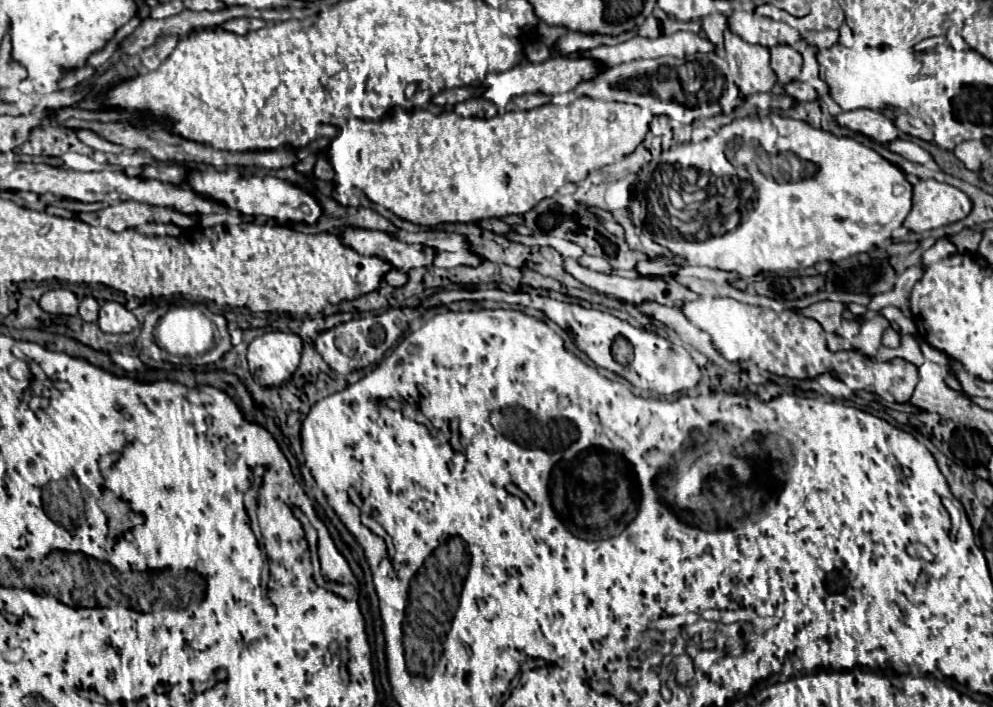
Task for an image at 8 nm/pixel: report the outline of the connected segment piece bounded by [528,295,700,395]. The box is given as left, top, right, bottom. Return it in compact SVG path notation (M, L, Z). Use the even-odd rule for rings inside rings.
M530 295L528 305L544 309L552 321L556 321L574 337L576 347L584 351L598 367L618 373L638 389L656 391L660 395L672 395L682 389L692 389L700 381L700 369L694 359L686 351L676 349L668 339L652 331L638 329L628 321L622 321L606 311L586 309L576 303L544 299L542 305L542 301L538 301L538 295Z

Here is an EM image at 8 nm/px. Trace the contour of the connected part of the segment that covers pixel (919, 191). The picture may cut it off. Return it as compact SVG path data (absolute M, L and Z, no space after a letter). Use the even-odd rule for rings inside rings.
M922 179L914 185L914 205L904 221L904 227L914 233L924 233L962 221L972 211L970 197L954 185L934 179Z

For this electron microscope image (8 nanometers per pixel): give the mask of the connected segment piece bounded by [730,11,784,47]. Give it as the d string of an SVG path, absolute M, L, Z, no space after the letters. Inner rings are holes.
M734 11L730 15L730 29L750 43L760 43L766 47L772 47L780 41L784 43L784 39L780 39L780 37L772 39L772 35L768 35L768 31L764 35L758 35L758 27L754 23L754 13L748 13L748 11Z

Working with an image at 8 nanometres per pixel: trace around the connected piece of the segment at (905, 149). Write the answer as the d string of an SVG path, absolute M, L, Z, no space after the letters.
M896 139L896 141L892 141L892 143L888 145L888 149L890 149L892 153L902 155L904 159L908 159L908 161L912 161L912 163L926 165L926 163L932 163L932 161L934 161L932 155L930 155L924 147L920 147L920 145L914 143L914 141L908 141L908 139Z

